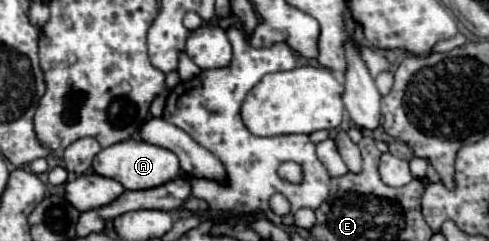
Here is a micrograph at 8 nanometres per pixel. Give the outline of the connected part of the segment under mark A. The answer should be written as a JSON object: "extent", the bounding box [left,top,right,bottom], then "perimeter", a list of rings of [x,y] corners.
{"extent":[92,140,180,190],"perimeter":[[[124,140],[118,142],[114,148],[102,148],[100,154],[96,154],[92,168],[96,174],[118,180],[126,190],[146,190],[146,188],[156,188],[162,186],[176,176],[180,176],[180,162],[176,154],[170,150],[164,150],[160,146],[148,144],[148,142],[138,142],[138,140]]]}

